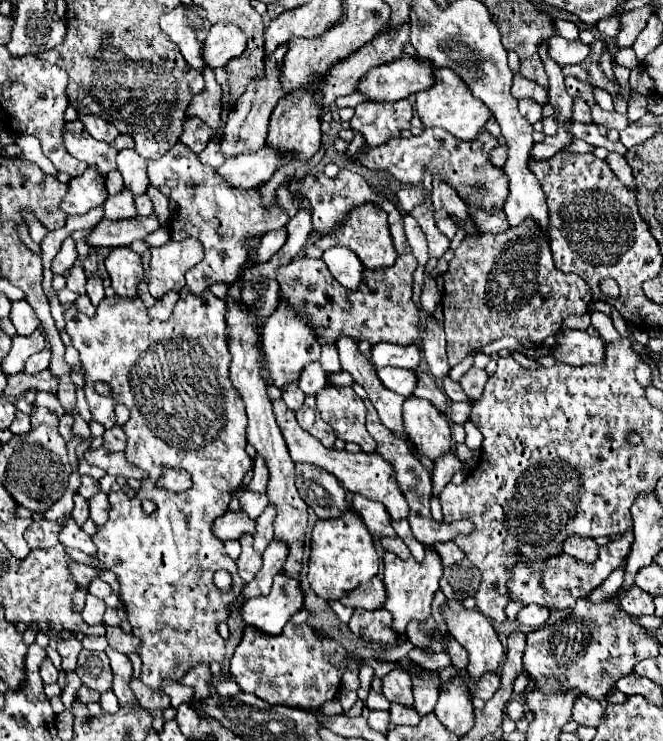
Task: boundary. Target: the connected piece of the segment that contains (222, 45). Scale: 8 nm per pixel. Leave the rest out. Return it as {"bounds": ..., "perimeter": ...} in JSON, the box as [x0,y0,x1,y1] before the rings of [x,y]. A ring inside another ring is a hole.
{"bounds":[203,23,247,67],"perimeter":[[[215,23],[207,35],[205,47],[203,47],[203,57],[207,61],[207,67],[225,67],[231,59],[241,57],[245,51],[247,37],[245,33],[231,23]]]}

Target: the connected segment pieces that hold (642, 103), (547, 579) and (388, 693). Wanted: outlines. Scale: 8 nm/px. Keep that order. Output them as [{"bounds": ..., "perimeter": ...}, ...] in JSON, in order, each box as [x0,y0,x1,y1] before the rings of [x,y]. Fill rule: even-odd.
[{"bounds":[628,92,647,123],"perimeter":[[[633,92],[628,102],[628,117],[630,123],[639,120],[647,113],[647,98],[638,92]]]},{"bounds":[509,531,633,609],"perimeter":[[[627,531],[623,533],[621,539],[611,541],[599,549],[599,559],[593,563],[583,563],[575,561],[573,557],[567,557],[567,553],[559,553],[559,557],[551,557],[549,561],[537,561],[529,563],[527,559],[519,557],[519,563],[511,571],[511,581],[509,581],[509,591],[515,601],[525,601],[525,603],[537,603],[549,609],[573,609],[575,601],[583,595],[587,595],[591,589],[601,585],[627,557],[629,547],[633,543],[633,533]]]},{"bounds":[383,669,413,707],"perimeter":[[[393,669],[383,679],[383,695],[391,703],[399,703],[405,707],[413,705],[413,683],[411,673],[405,673],[403,669]]]}]

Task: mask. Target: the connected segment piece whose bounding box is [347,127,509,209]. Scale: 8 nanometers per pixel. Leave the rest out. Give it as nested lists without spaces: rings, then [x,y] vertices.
[[[425,127],[419,137],[397,137],[379,147],[367,147],[367,151],[357,151],[347,157],[347,163],[369,169],[369,171],[387,171],[405,185],[421,185],[423,165],[431,171],[437,171],[443,181],[453,185],[453,189],[467,201],[467,205],[479,205],[483,209],[501,209],[507,199],[507,175],[503,169],[495,169],[489,163],[491,149],[497,147],[497,139],[483,129],[475,141],[459,141],[457,137],[447,135],[443,129]]]

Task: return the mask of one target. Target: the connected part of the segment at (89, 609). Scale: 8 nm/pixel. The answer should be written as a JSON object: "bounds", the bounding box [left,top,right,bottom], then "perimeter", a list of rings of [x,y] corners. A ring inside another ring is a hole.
{"bounds":[81,593,105,625],"perimeter":[[[87,593],[87,603],[85,603],[85,609],[83,609],[83,613],[81,613],[81,617],[85,619],[85,623],[89,623],[89,625],[99,625],[99,623],[103,623],[103,613],[105,613],[105,603],[103,603],[103,599],[97,599],[95,595],[91,595],[91,593]]]}

